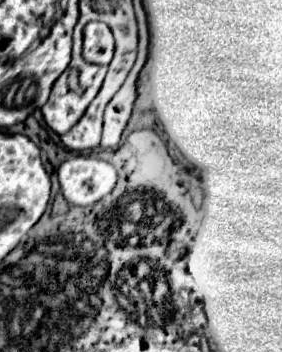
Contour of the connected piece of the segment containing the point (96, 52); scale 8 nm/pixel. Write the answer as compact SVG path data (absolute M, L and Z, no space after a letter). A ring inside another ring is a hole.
M89 22L83 28L83 58L93 64L109 64L113 58L113 34L103 22Z

